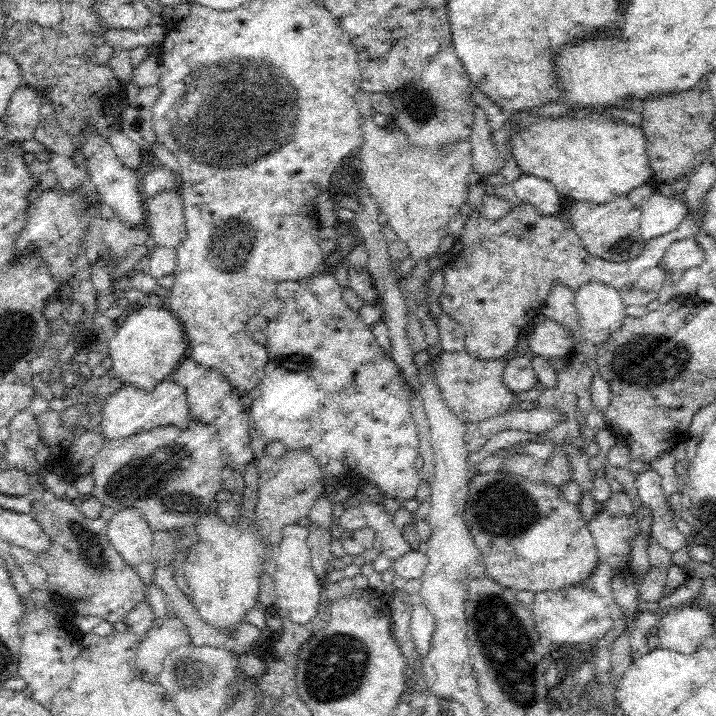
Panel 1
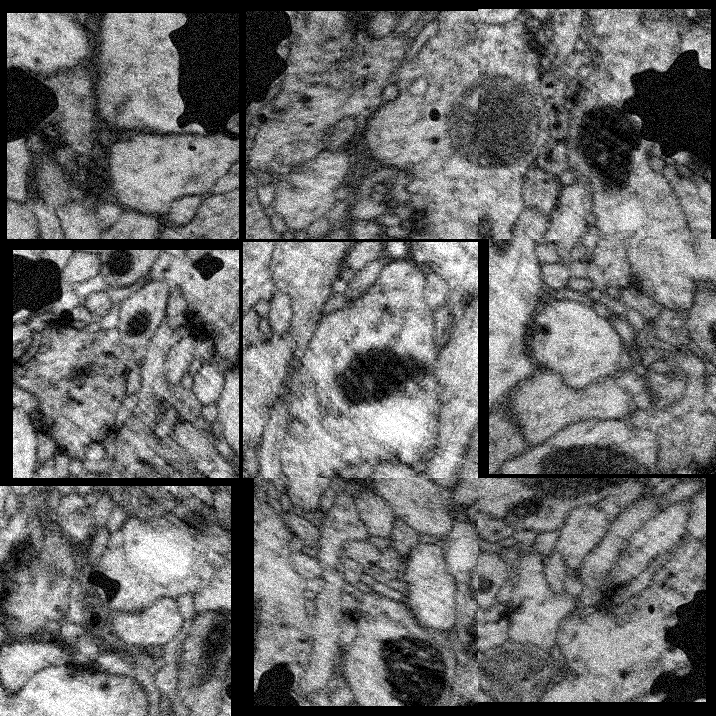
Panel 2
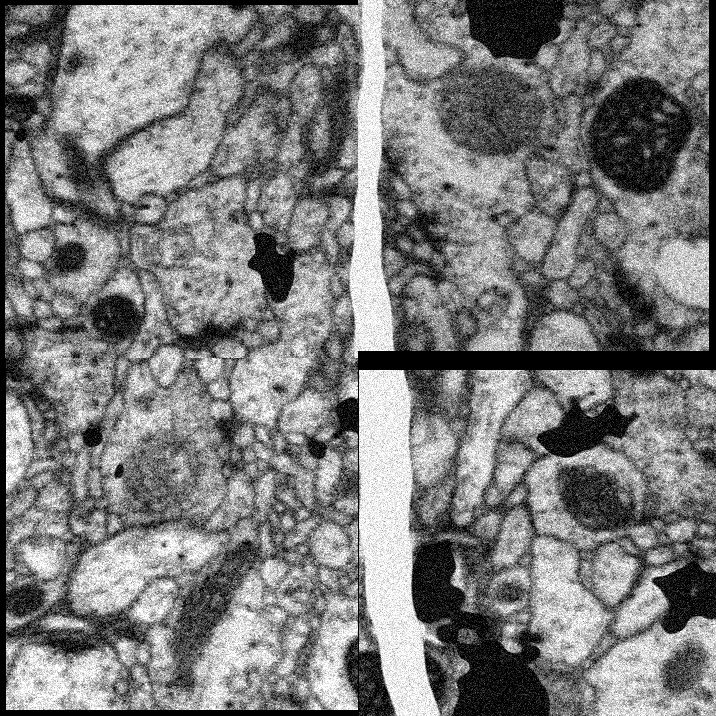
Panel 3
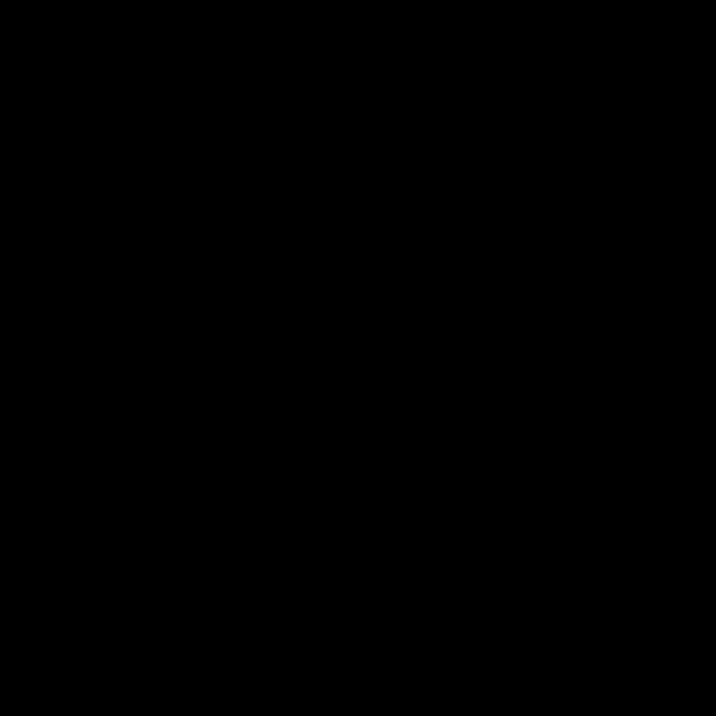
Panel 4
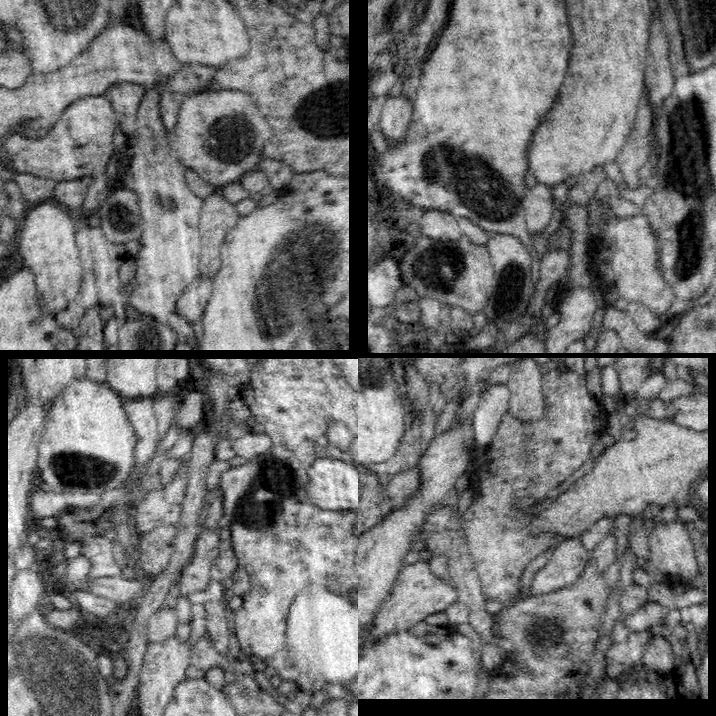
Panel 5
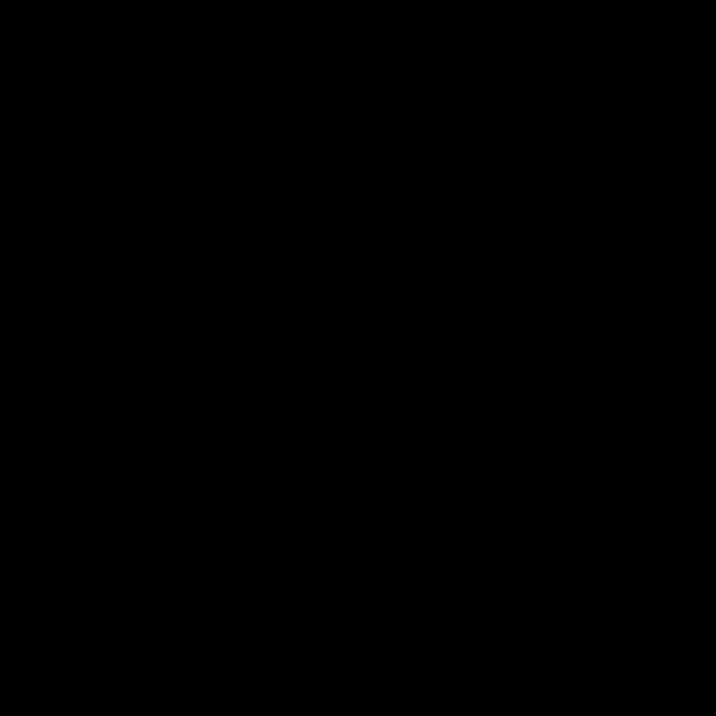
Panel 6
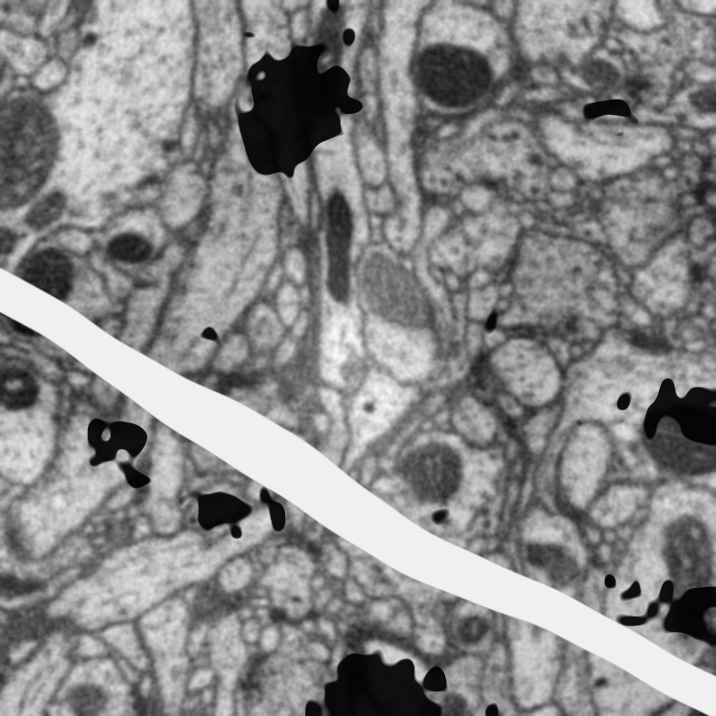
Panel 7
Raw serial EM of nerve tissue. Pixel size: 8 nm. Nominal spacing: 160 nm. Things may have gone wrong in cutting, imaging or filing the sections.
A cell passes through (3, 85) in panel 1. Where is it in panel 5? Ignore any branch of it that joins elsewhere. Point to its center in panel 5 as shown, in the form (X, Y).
(336, 485)

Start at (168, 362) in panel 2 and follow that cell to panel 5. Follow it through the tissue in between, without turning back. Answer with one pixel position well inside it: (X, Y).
(527, 399)

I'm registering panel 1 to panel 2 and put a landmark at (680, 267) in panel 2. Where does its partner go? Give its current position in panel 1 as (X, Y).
(42, 276)

